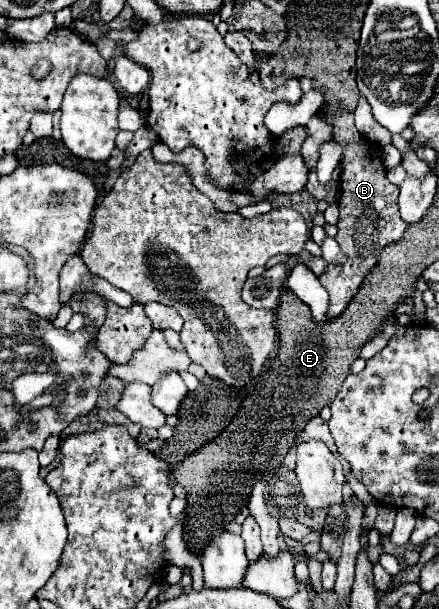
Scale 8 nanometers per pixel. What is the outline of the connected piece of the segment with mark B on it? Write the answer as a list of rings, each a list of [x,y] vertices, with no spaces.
[[[354,111],[334,113],[334,139],[344,147],[342,175],[340,175],[340,219],[336,241],[346,253],[346,263],[330,263],[320,275],[320,283],[330,295],[328,321],[340,317],[348,307],[352,295],[362,285],[362,279],[372,271],[380,251],[398,241],[406,231],[406,223],[398,213],[398,187],[386,179],[386,167],[382,163],[382,149],[372,147],[354,125]]]

